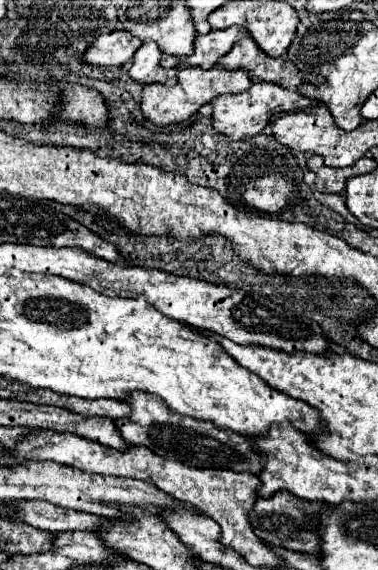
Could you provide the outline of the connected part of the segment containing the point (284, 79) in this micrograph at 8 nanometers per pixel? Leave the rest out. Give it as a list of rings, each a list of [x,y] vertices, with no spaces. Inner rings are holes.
[[[248,35],[242,37],[234,49],[218,61],[218,65],[224,69],[244,69],[250,73],[252,81],[260,79],[286,89],[296,89],[304,77],[304,73],[298,71],[290,61],[270,59],[268,55],[262,55],[262,51],[258,51],[258,45]]]

